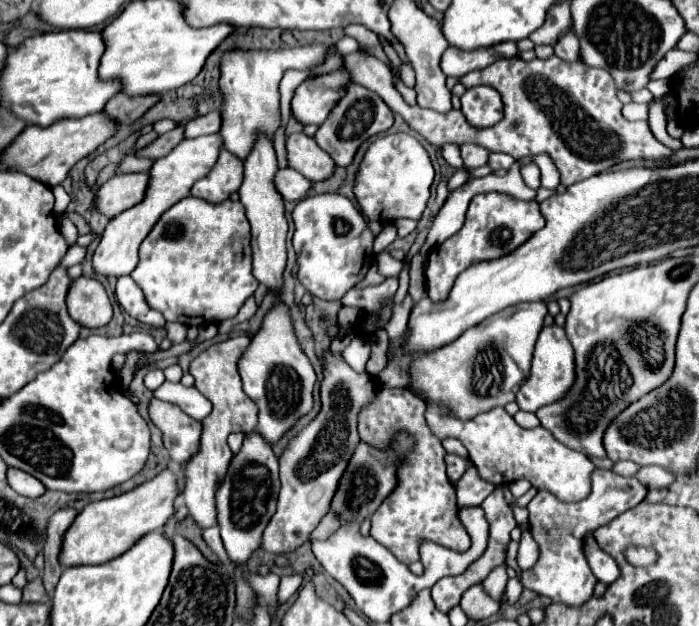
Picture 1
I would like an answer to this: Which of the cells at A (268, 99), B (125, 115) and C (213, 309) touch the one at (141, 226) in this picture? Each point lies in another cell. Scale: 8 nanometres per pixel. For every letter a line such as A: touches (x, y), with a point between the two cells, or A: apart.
A: touches (220, 138)
B: apart
C: touches (151, 230)

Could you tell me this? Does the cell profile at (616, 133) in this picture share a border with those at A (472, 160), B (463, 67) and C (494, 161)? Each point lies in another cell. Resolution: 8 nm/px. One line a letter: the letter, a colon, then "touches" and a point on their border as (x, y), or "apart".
A: touches (478, 144)
B: touches (500, 57)
C: touches (505, 153)

